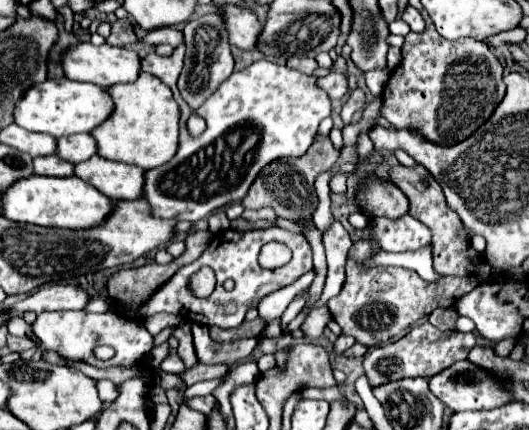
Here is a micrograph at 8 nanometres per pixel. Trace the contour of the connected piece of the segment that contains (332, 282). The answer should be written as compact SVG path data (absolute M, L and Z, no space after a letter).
M338 220L332 224L330 230L324 232L324 246L326 246L326 260L328 260L328 278L322 292L322 300L319 300L313 308L325 306L332 296L338 294L344 282L344 262L346 262L348 248L352 246L352 240Z

